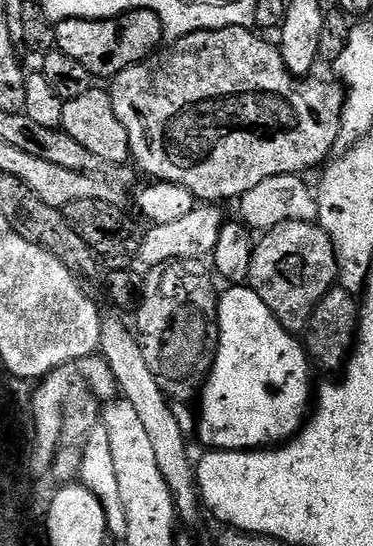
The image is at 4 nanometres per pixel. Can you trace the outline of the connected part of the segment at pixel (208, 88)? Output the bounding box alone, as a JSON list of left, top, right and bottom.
[108,28,344,202]

